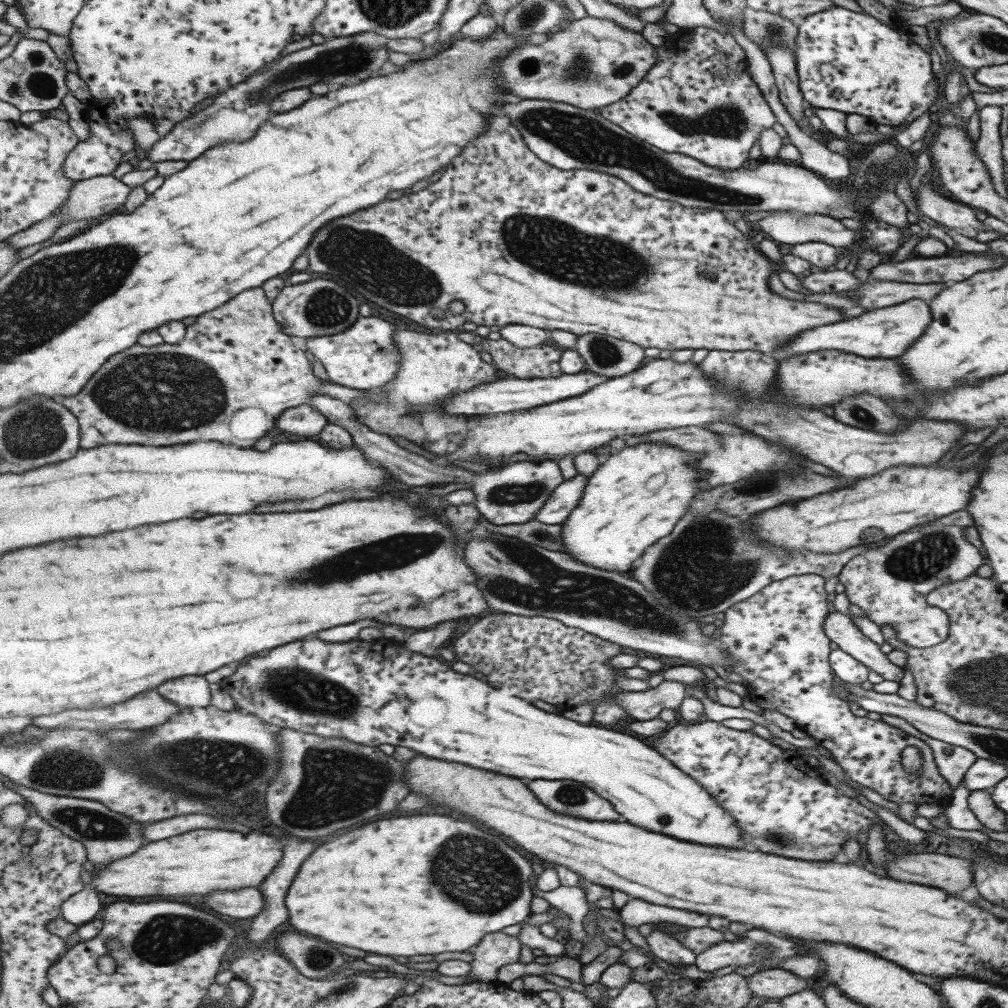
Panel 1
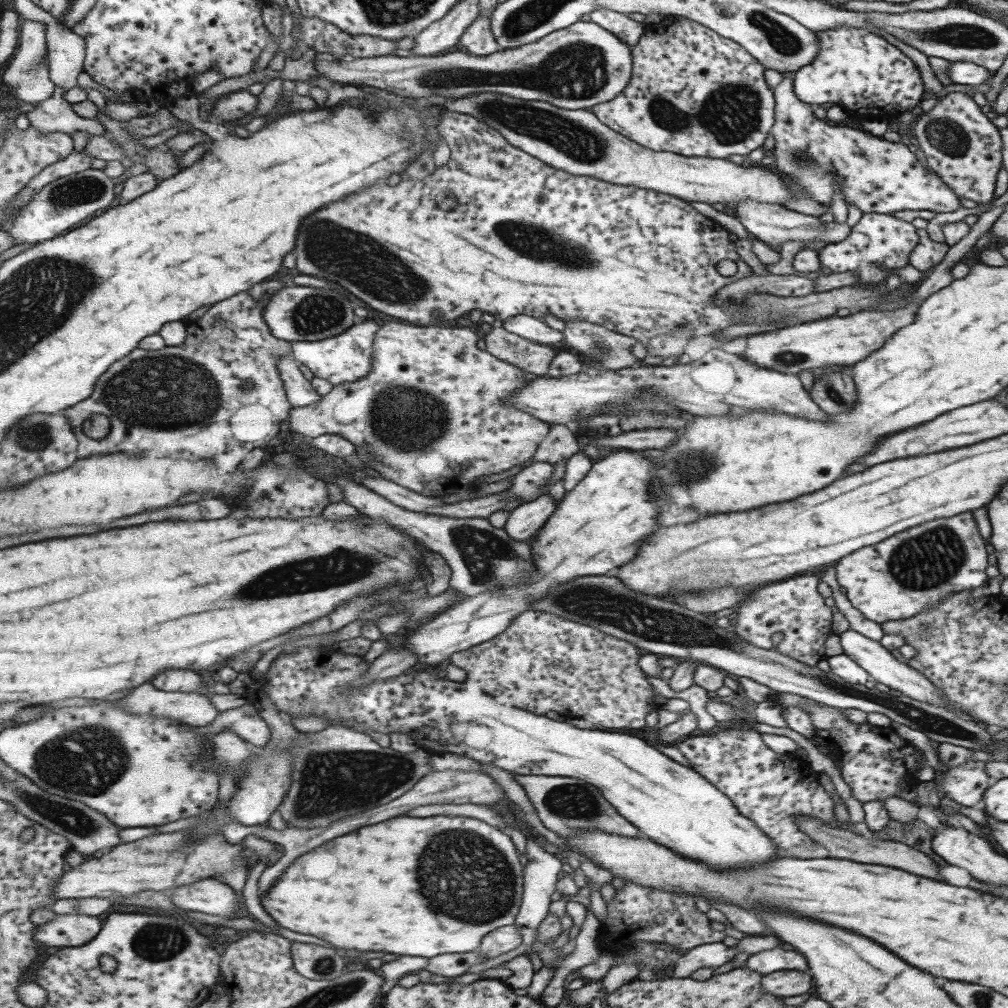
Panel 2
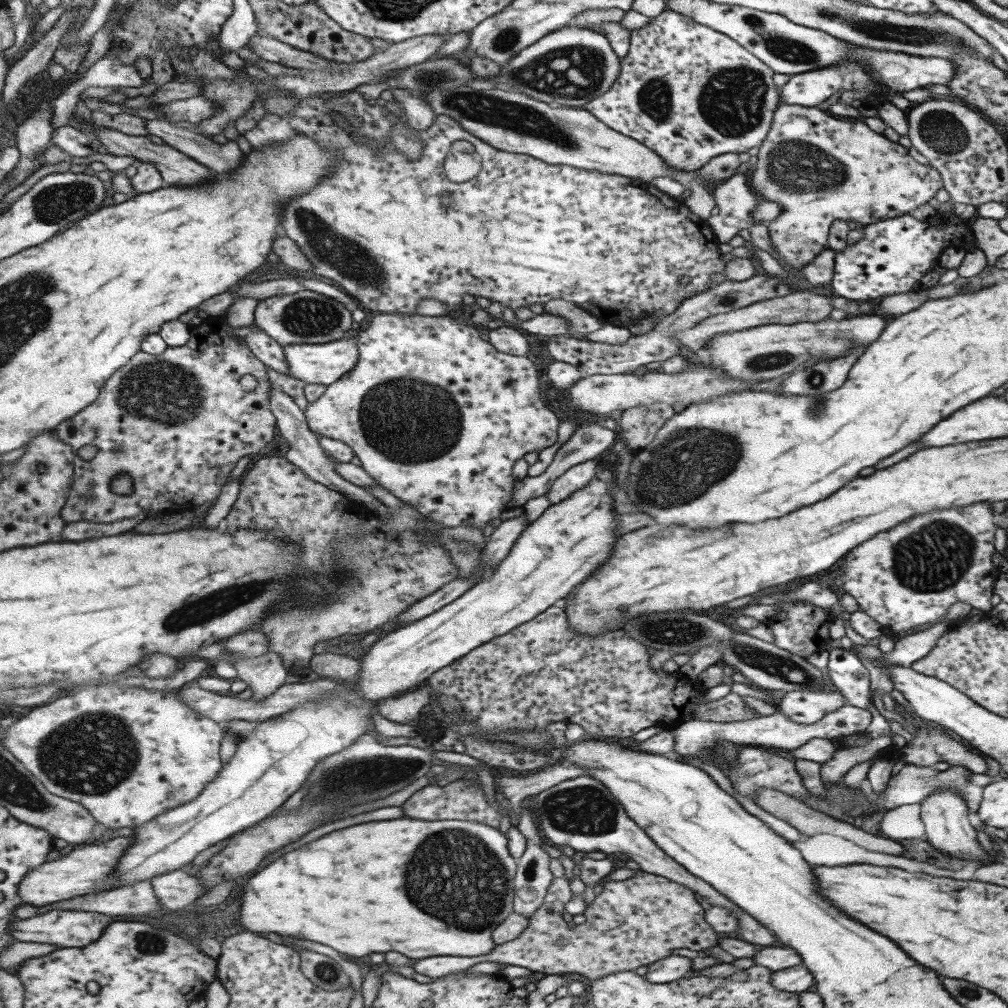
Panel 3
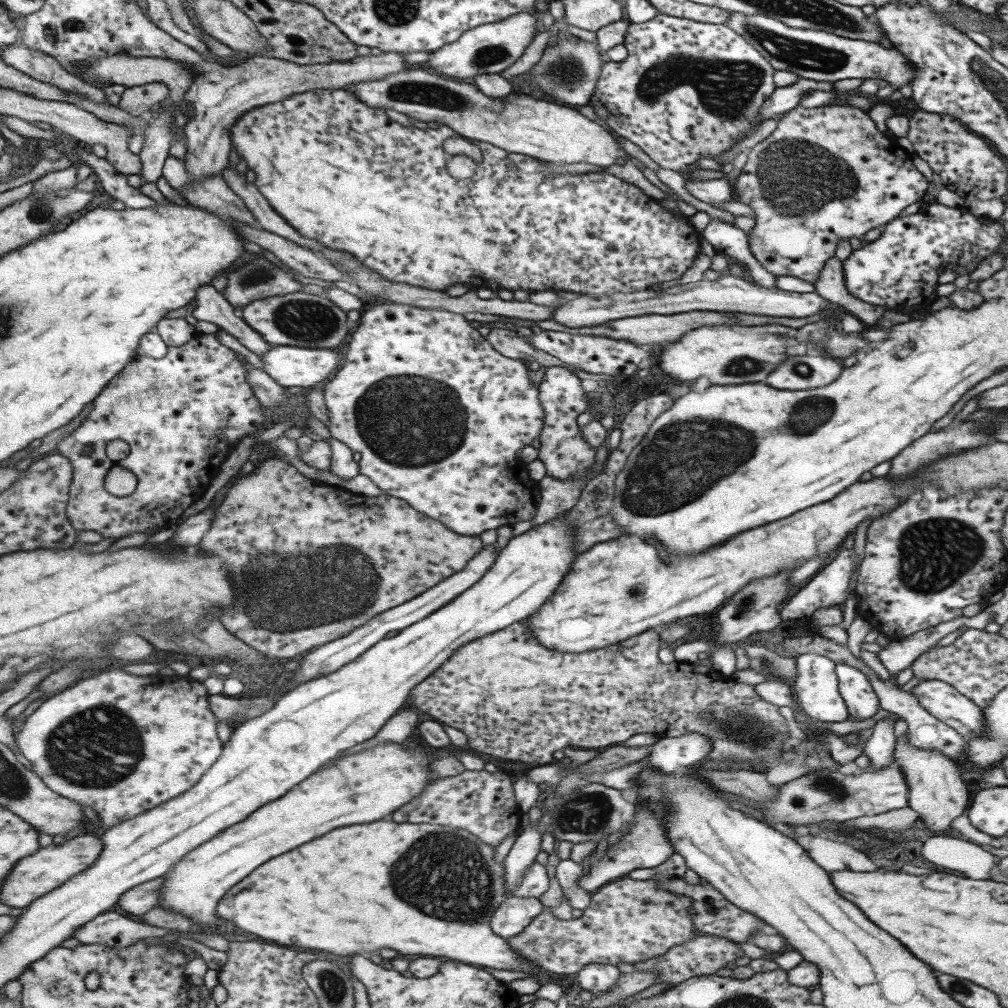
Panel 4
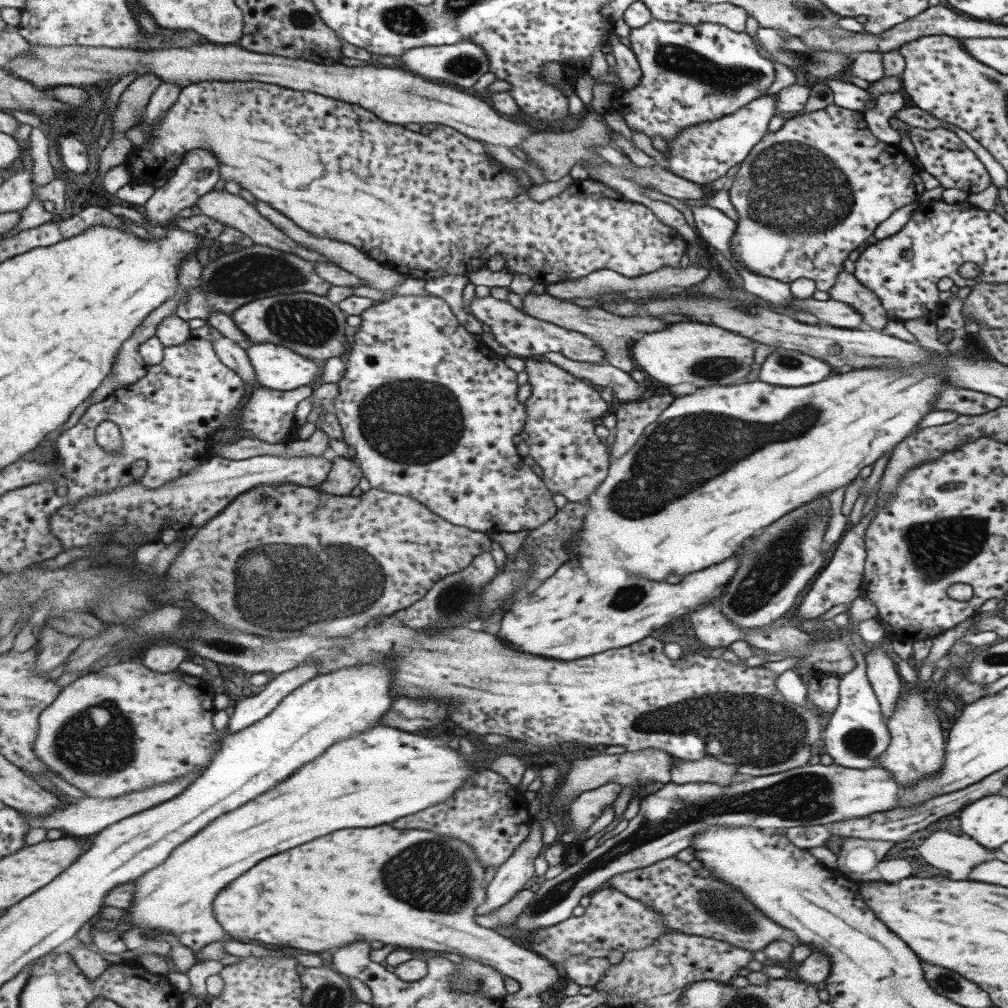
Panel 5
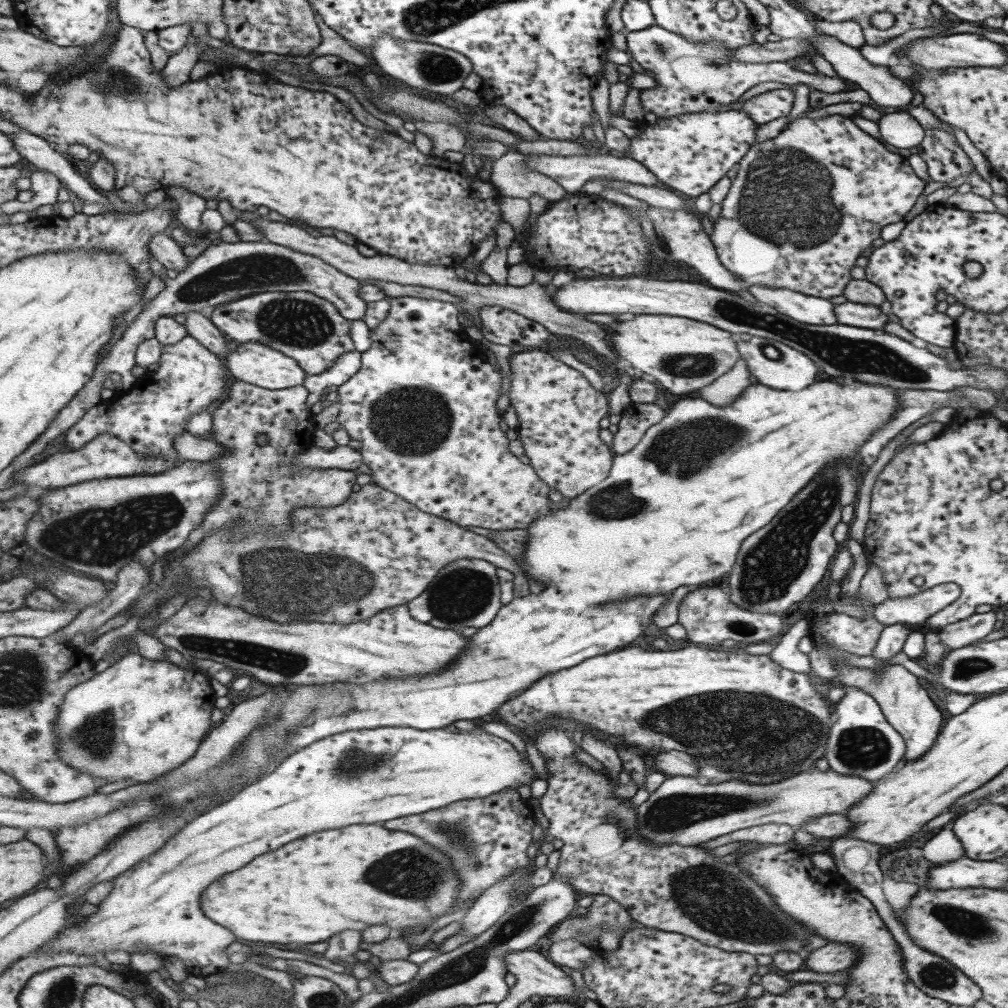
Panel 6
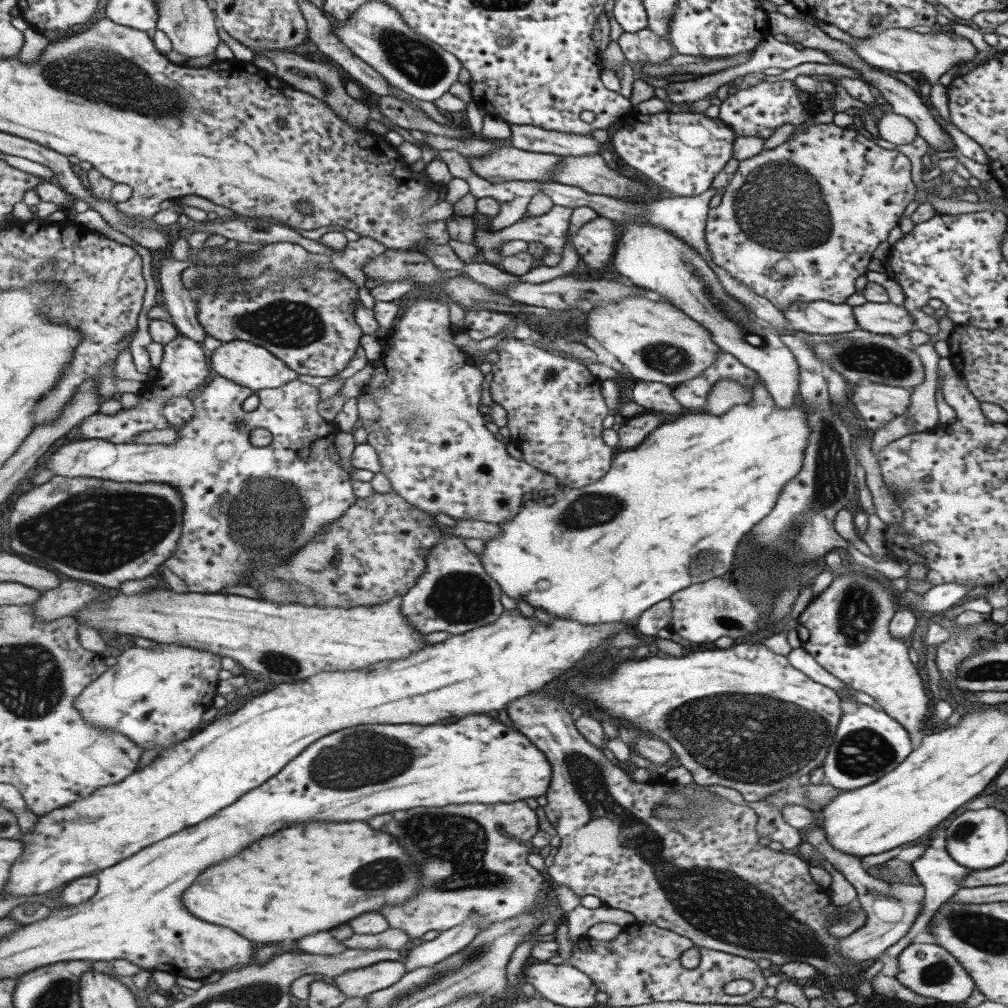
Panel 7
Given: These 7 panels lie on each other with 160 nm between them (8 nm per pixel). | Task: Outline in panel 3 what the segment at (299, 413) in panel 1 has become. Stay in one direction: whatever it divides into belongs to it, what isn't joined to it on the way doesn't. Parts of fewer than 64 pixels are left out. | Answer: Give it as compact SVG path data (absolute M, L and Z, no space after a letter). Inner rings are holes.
M414 314L375 315L368 327L359 333L360 362L351 373L345 374L337 382L328 386L323 396L315 404L308 404L305 414L310 429L322 437L342 440L353 447L362 467L375 479L378 484L387 488L401 501L417 507L421 514L431 517L434 522L448 527L461 525L475 525L485 528L491 522L498 522L509 514L522 510L523 506L510 506L515 485L519 480L513 479L513 466L529 452L539 452L553 446L557 438L557 418L545 404L541 394L541 378L537 366L531 362L530 357L512 355L500 351L491 341L483 340L479 330L465 324L454 315L423 316Z

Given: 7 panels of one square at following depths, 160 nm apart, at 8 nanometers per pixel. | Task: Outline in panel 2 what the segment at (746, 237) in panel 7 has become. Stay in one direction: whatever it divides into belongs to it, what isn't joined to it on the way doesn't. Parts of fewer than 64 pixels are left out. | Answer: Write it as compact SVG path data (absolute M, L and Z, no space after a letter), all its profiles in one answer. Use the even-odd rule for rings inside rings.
M783 71L782 81L772 89L774 96L774 123L768 134L773 137L774 146L769 151L774 161L769 168L783 176L800 198L810 198L820 206L831 208L831 196L835 188L841 188L845 206L855 206L862 214L891 214L902 210L931 210L931 212L953 212L960 208L958 198L935 173L923 168L923 164L903 144L886 142L872 136L859 127L848 123L831 124L817 119L813 108L801 102L792 89L792 72Z

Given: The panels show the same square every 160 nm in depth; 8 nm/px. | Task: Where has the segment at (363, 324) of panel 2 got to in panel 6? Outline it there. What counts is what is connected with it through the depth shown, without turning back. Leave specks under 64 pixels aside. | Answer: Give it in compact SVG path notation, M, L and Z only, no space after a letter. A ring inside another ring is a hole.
M260 342L241 343L228 354L225 363L239 381L253 383L269 390L281 390L303 385L309 375L296 358Z

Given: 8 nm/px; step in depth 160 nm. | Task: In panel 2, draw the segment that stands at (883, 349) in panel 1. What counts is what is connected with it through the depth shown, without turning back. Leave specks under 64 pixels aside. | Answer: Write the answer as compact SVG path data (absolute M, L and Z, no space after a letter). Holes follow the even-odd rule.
M1007 204L1003 206L999 206L998 208L990 209L989 211L985 211L984 213L981 213L977 217L977 221L972 225L971 230L969 231L969 234L967 234L965 238L962 238L958 243L951 245L948 248L948 251L945 253L941 262L939 262L931 270L929 270L927 274L925 275L925 277L917 284L916 290L910 296L906 298L906 300L908 301L905 305L895 308L893 310L885 310L885 311L883 310L856 311L856 312L851 312L849 315L844 317L838 317L836 315L833 315L827 318L821 318L821 319L815 319L809 322L803 322L803 324L795 324L795 326L777 327L779 328L779 330L775 331L775 334L763 334L763 336L757 336L757 334L755 334L753 338L747 338L747 346L745 346L745 350L743 350L742 357L745 360L749 360L749 362L753 362L753 364L755 364L755 366L758 366L759 368L769 368L769 370L777 370L777 372L780 372L780 373L783 372L785 374L795 374L795 372L799 372L799 370L807 370L807 368L827 367L827 366L839 365L839 364L855 364L855 362L859 362L859 360L863 360L863 358L867 358L867 356L871 354L871 348L873 348L873 350L879 350L879 348L881 348L881 346L885 344L885 341L889 340L889 336L891 336L891 334L895 334L897 330L899 330L902 326L903 327L907 326L910 322L914 321L914 314L917 312L918 306L925 300L925 298L927 298L930 294L937 292L940 288L947 286L947 284L949 284L953 280L950 274L951 266L955 266L955 264L960 263L963 260L965 254L970 250L973 244L975 244L975 241L979 237L981 237L984 232L988 232L991 225L993 224L993 222L995 222L995 220L997 220L997 217L1001 214L1003 207L1006 205Z

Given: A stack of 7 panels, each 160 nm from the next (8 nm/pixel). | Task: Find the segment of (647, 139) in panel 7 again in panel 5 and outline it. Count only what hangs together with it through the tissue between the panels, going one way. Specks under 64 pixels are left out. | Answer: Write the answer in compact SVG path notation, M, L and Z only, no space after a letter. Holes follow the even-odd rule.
M774 94L761 95L737 109L733 114L719 120L700 122L677 132L677 137L665 141L667 153L662 153L668 163L667 172L680 176L692 183L709 186L713 180L724 176L729 168L741 164L757 142L766 134L767 122L775 112Z

